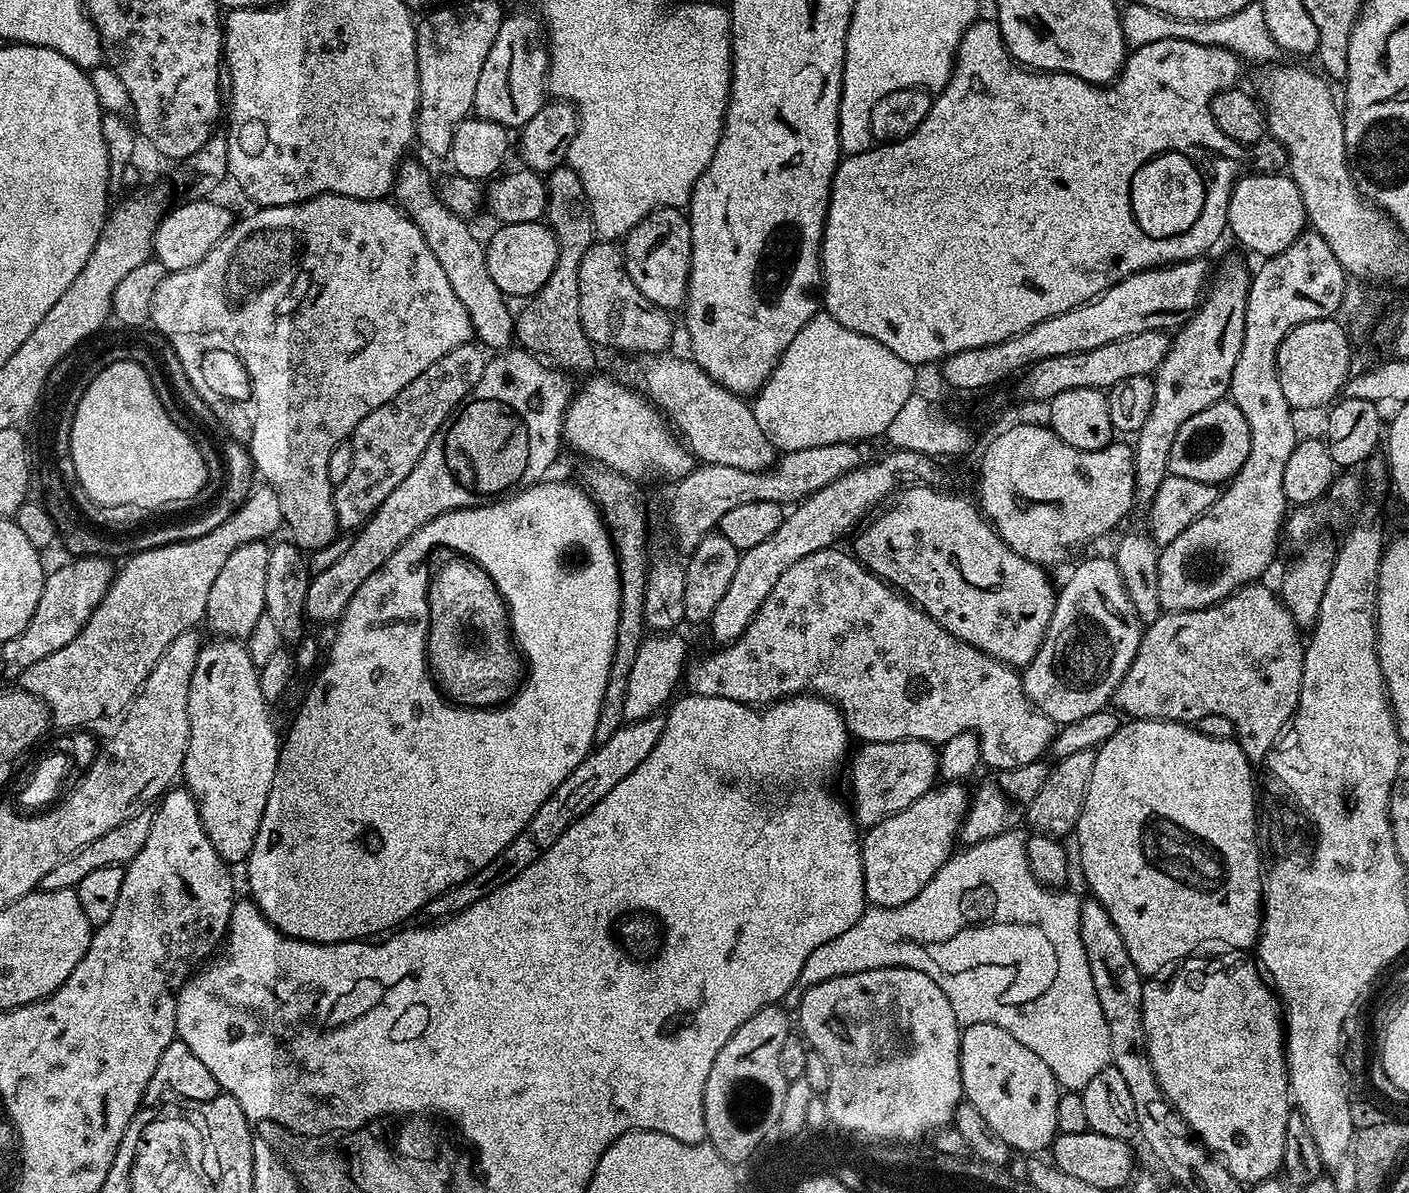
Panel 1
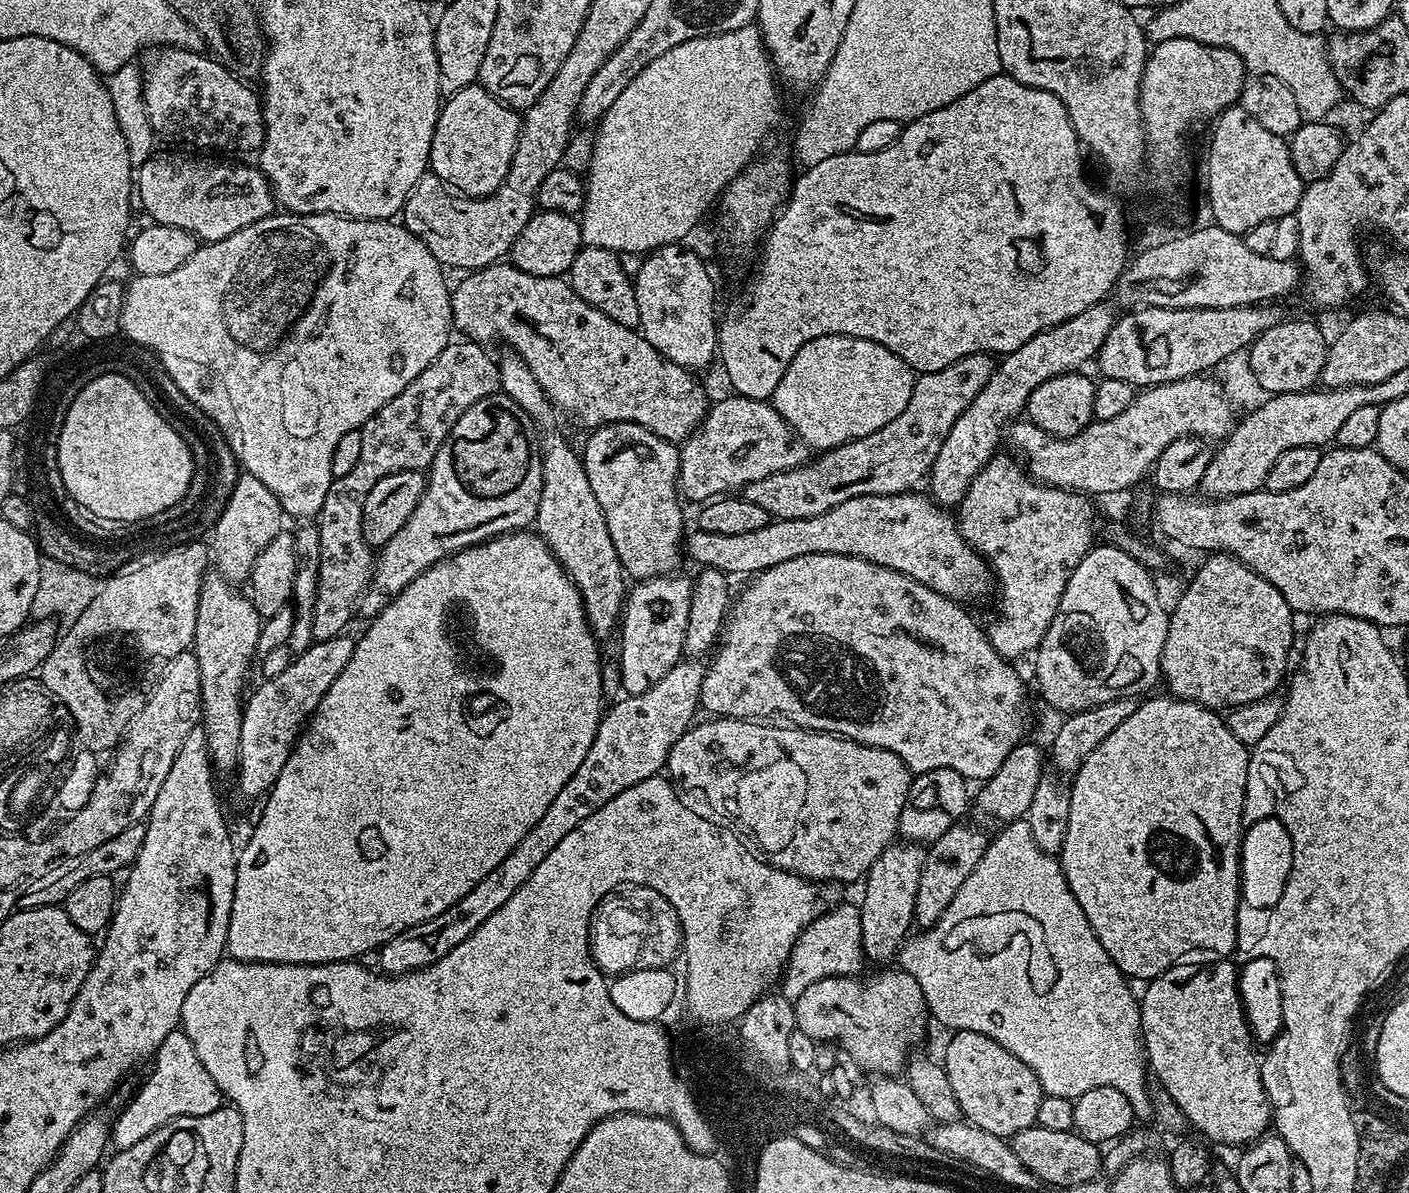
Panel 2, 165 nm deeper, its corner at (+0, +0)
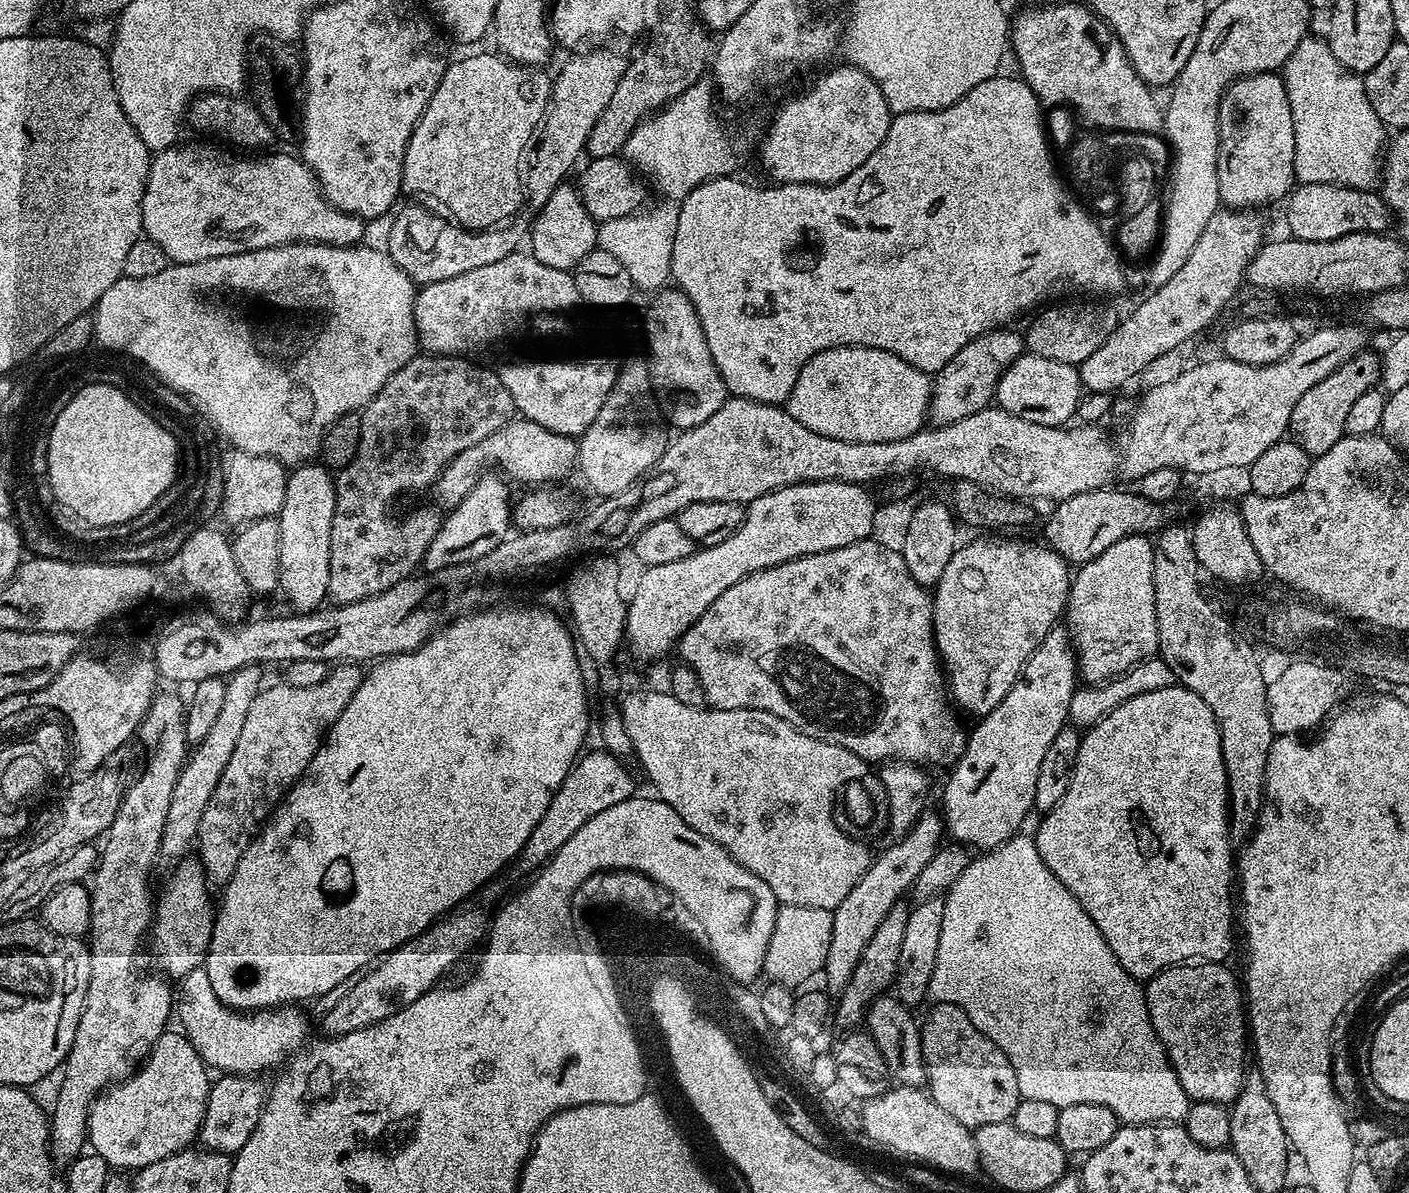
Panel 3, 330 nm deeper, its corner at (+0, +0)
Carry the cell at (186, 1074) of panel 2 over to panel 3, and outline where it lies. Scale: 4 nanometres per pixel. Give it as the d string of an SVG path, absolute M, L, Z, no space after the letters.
M166 1030L160 1035L149 1052L148 1059L135 1074L101 1092L92 1104L92 1109L88 1111L88 1144L91 1151L106 1158L109 1169L139 1170L154 1162L162 1162L162 1158L170 1158L176 1152L183 1152L200 1135L200 1123L204 1120L208 1101L210 1072L198 1050L194 1050L194 1046L185 1038L183 1031L172 1031Z

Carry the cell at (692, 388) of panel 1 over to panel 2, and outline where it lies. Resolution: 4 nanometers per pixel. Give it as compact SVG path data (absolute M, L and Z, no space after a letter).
M497 262L489 264L487 268L478 268L467 273L468 276L460 285L451 289L452 293L452 326L457 333L461 332L465 341L474 344L491 345L491 340L501 340L511 351L517 352L526 362L526 366L530 366L530 374L534 374L534 378L538 378L538 386L542 386L542 390L556 406L561 413L564 412L568 416L573 416L580 424L585 424L588 430L601 428L603 424L617 424L618 422L630 422L638 426L646 426L646 430L650 430L654 434L658 434L658 438L669 440L671 444L679 445L688 439L695 432L696 427L704 421L710 407L710 399L704 393L704 388L695 380L693 373L687 368L678 366L674 362L670 362L658 350L654 350L654 346L650 346L650 342L646 342L646 338L635 328L627 328L622 326L622 322L614 322L614 318L606 318L606 314L602 314L602 310L598 310L594 306L590 306L590 302L582 299L567 279L559 276L535 276L534 274L526 274L522 270L518 270L510 262Z

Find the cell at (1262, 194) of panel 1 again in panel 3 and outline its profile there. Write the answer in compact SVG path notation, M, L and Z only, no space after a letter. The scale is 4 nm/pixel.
M1263 72L1253 76L1242 76L1226 89L1220 99L1220 145L1218 146L1218 190L1220 199L1233 210L1256 210L1259 204L1268 204L1271 200L1283 201L1291 193L1296 180L1294 170L1294 118L1290 114L1290 102L1286 94L1283 75L1276 72Z

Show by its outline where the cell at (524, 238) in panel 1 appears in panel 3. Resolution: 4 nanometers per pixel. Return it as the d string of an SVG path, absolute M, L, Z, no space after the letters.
M565 182L559 184L546 198L546 206L542 206L536 213L536 221L532 224L532 248L530 255L538 258L542 266L554 266L563 272L575 269L586 254L590 254L592 249L597 247L596 230L598 222L586 210L586 206L580 197L580 189L575 183Z

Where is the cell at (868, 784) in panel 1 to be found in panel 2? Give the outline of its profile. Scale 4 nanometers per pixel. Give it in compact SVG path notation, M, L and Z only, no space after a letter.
M708 718L705 724L700 723L693 723L692 727L684 731L682 738L678 738L678 742L674 742L668 755L667 775L677 785L685 784L686 787L701 792L708 799L708 804L714 811L721 812L722 815L729 816L732 820L737 820L756 839L757 845L755 844L755 847L775 868L793 872L795 876L801 876L803 880L839 882L841 885L847 886L847 884L854 883L855 880L856 883L863 881L870 870L870 866L874 866L874 862L878 862L881 854L888 849L888 845L897 839L902 806L906 806L908 791L914 779L913 772L906 766L906 762L902 762L902 758L898 758L898 754L894 754L890 750L882 750L878 746L859 744L853 740L848 740L845 736L835 736L832 732L815 732L809 728L785 726L780 722Z

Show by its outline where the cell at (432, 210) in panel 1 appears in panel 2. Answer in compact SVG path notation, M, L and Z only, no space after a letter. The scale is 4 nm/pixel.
M505 351L504 357L499 357L500 388L507 399L512 400L536 424L540 433L540 457L542 458L542 494L538 502L538 514L534 521L535 531L543 537L550 546L550 550L558 558L558 562L564 567L565 574L572 580L572 585L580 592L584 603L584 613L591 626L593 634L597 638L604 638L617 631L622 619L622 613L626 603L626 577L624 567L614 550L614 542L610 542L610 530L606 530L606 518L602 514L602 506L598 506L598 498L594 498L594 490L590 490L590 478L586 478L584 462L579 451L572 449L570 441L564 437L560 424L556 421L558 410L552 403L552 399L544 393L542 386L538 386L538 378L530 374L530 366L517 352Z

